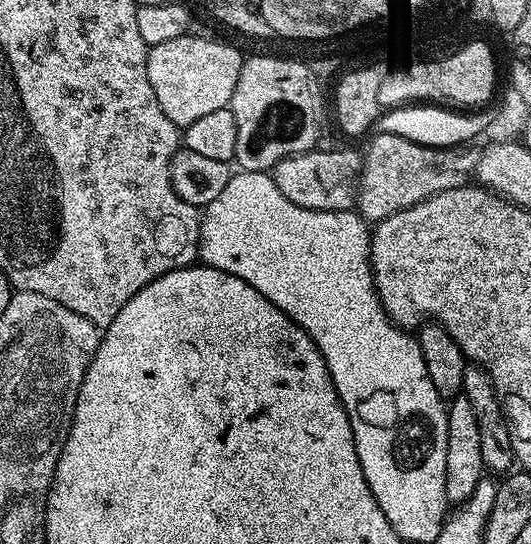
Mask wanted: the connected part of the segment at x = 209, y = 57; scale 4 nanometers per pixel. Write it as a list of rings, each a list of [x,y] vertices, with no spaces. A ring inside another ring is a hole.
[[[195,33],[176,37],[176,41],[164,41],[146,52],[148,81],[152,81],[152,93],[164,109],[164,117],[179,129],[192,125],[192,121],[212,113],[215,109],[230,106],[230,98],[236,89],[240,69],[244,62],[241,55],[230,43],[217,43],[214,39],[201,39]]]

